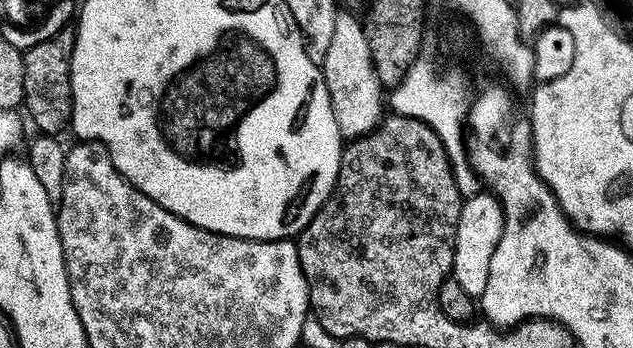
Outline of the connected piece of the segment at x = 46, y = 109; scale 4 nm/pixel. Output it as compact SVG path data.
M69 24L62 27L58 32L54 32L54 36L50 36L50 40L42 40L38 44L34 44L29 50L23 51L24 55L24 104L23 109L28 110L27 117L30 119L32 117L32 122L37 126L37 131L40 134L50 134L53 136L63 135L63 130L67 131L69 129L70 123L72 121L72 53L74 52L74 44L76 43L76 28L75 25Z

